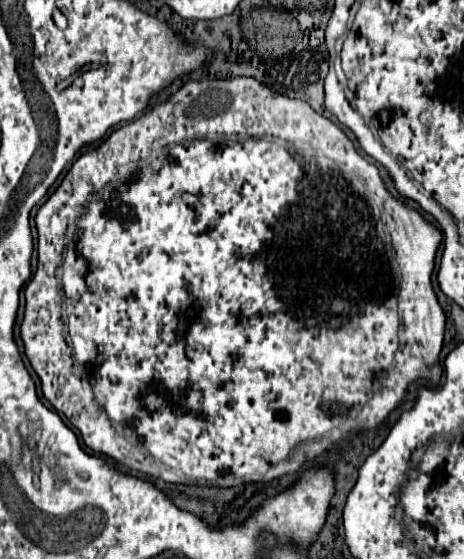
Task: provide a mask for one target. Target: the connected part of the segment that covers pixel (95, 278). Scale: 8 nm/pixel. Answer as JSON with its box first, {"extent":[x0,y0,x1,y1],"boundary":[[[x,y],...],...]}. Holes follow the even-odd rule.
{"extent":[20,77,445,487],"boundary":[[[235,77],[235,79],[189,81],[175,95],[171,95],[169,101],[159,103],[149,113],[141,115],[139,119],[115,129],[103,143],[99,143],[97,149],[89,149],[87,153],[83,153],[71,165],[71,169],[65,175],[65,179],[61,181],[61,185],[41,205],[41,209],[38,210],[35,217],[35,225],[38,232],[37,271],[33,275],[33,281],[29,281],[29,285],[25,287],[25,319],[23,319],[20,328],[20,335],[23,345],[25,345],[25,355],[27,355],[29,363],[31,363],[31,367],[35,369],[35,373],[41,379],[43,395],[55,407],[55,411],[63,413],[69,419],[69,423],[79,429],[79,433],[83,437],[83,443],[91,451],[109,455],[111,459],[127,465],[129,469],[141,471],[141,473],[151,475],[155,479],[163,479],[163,481],[169,481],[169,483],[183,483],[183,485],[215,485],[215,487],[235,487],[235,485],[244,485],[250,482],[271,483],[284,475],[297,473],[305,465],[305,462],[312,463],[317,457],[341,453],[342,443],[350,441],[354,434],[377,427],[389,415],[389,411],[393,411],[403,401],[407,385],[413,383],[415,379],[423,377],[423,379],[427,379],[431,383],[437,383],[439,377],[441,377],[439,351],[441,351],[441,343],[443,343],[445,315],[443,315],[441,305],[437,303],[437,297],[435,297],[435,291],[433,291],[433,285],[431,285],[431,273],[433,273],[433,267],[435,267],[435,253],[437,253],[439,243],[441,243],[441,233],[431,223],[427,223],[416,210],[407,207],[403,201],[393,199],[389,195],[389,191],[385,189],[385,185],[383,185],[383,181],[379,177],[379,169],[355,151],[349,137],[333,121],[329,121],[327,117],[321,117],[319,113],[315,113],[309,107],[309,103],[305,103],[301,99],[289,99],[285,95],[279,95],[279,93],[271,91],[269,87],[261,85],[259,81],[255,81],[251,77],[247,77],[247,79],[245,77]],[[397,298],[398,314],[403,326],[403,335],[400,336],[399,345],[397,345],[397,331],[399,331]]]}

